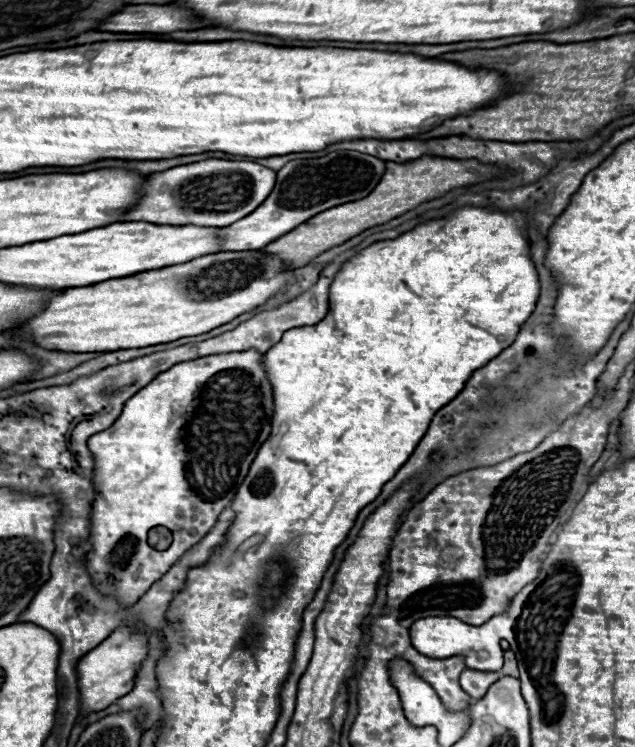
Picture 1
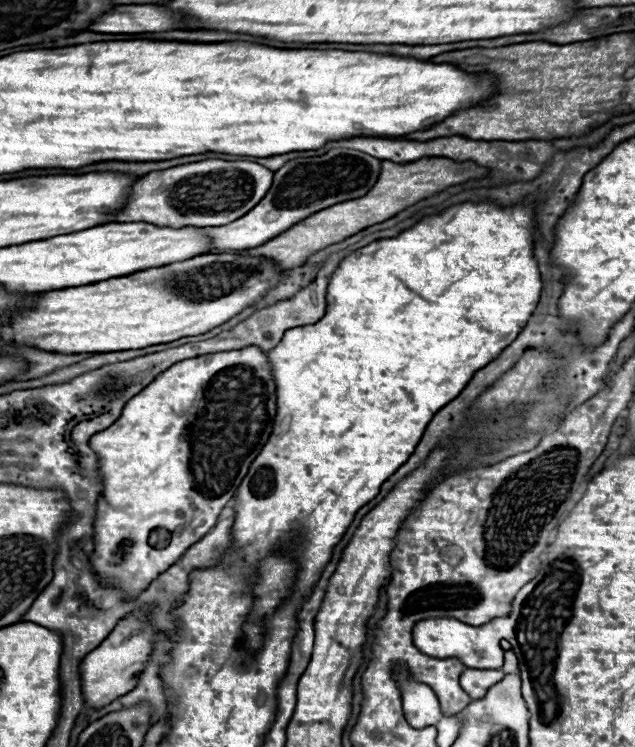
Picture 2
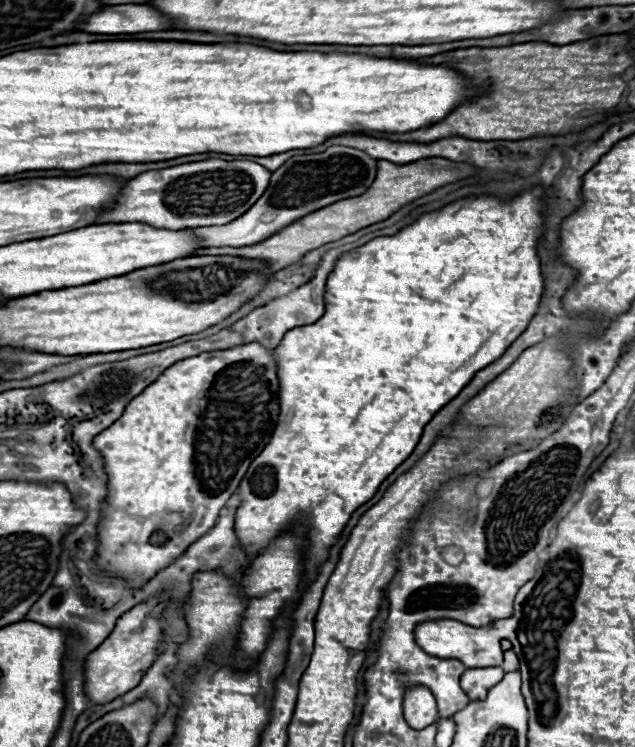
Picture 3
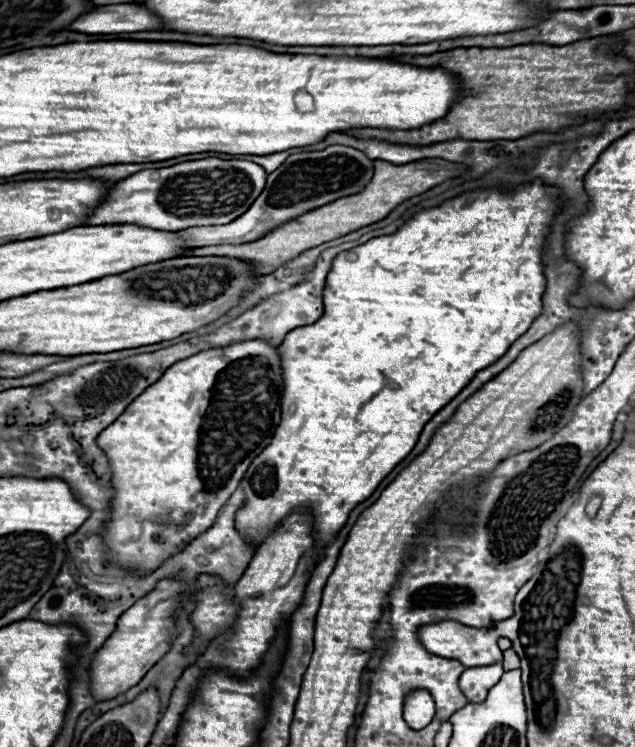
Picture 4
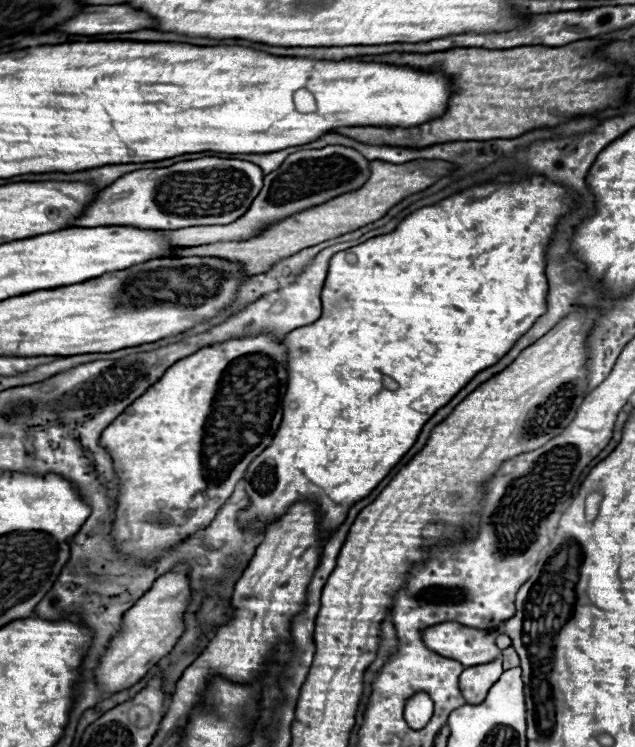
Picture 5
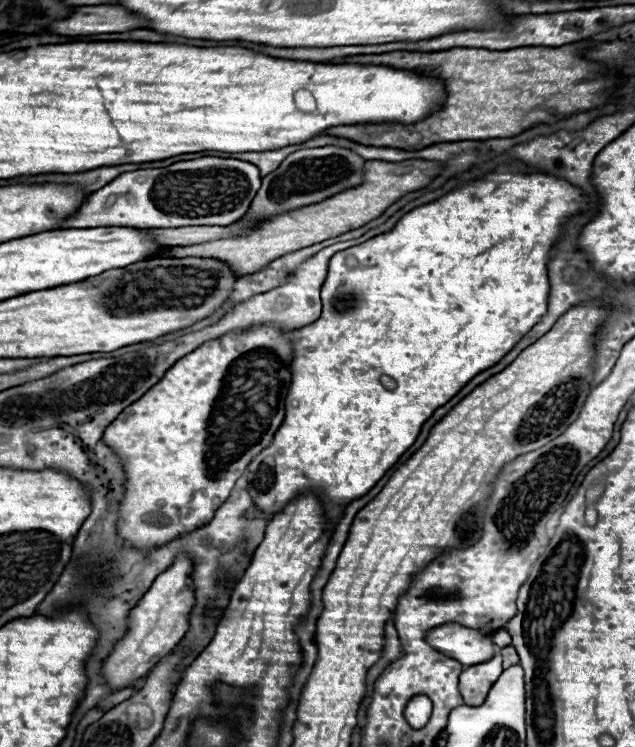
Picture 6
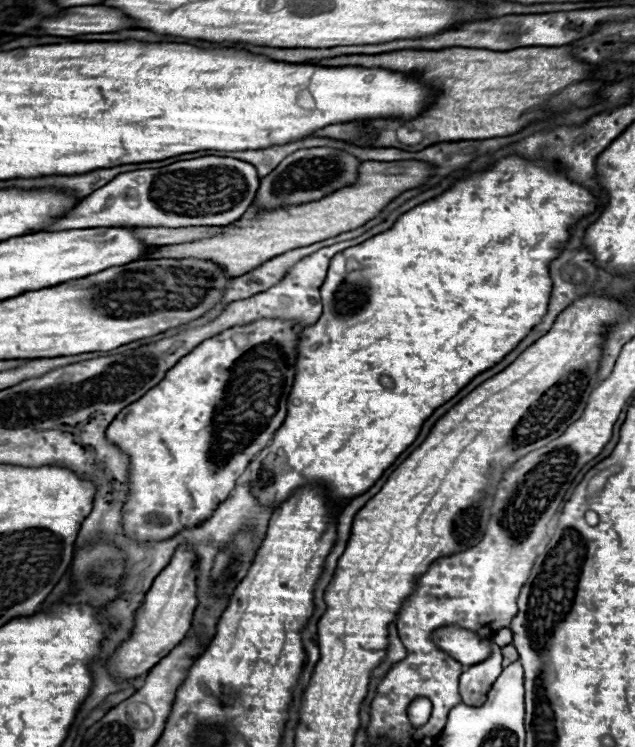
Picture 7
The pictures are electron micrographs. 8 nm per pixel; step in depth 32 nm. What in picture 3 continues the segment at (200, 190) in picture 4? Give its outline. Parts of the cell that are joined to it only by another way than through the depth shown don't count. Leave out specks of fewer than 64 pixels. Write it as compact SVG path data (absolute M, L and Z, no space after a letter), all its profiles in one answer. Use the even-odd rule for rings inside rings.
M208 158L200 162L178 164L164 170L142 172L122 184L110 208L104 208L94 224L120 224L142 222L152 228L196 228L196 226L222 226L252 208L264 194L270 172L248 160L220 160Z

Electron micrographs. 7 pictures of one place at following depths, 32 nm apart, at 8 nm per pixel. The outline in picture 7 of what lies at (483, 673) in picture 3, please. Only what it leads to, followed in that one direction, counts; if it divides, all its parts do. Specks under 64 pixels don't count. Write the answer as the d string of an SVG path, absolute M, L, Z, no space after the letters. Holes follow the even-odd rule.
M490 644L492 654L474 666L468 666L468 670L462 672L460 676L460 696L464 704L470 706L480 706L486 700L488 688L492 688L496 676L502 672L502 654L498 644Z

